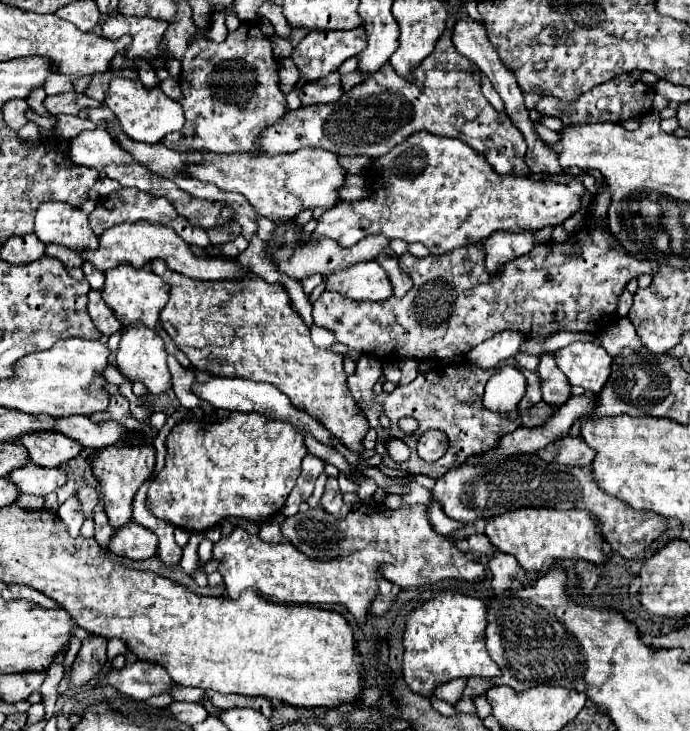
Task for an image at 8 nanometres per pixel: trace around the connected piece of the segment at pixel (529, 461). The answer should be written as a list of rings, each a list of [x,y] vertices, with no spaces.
[[[517,454],[517,456],[509,456],[503,460],[495,460],[489,462],[483,468],[475,468],[475,466],[459,466],[459,468],[451,468],[447,474],[443,474],[431,494],[435,496],[435,502],[441,504],[443,512],[459,522],[473,522],[477,518],[493,518],[499,516],[507,510],[513,508],[523,508],[523,506],[545,506],[545,508],[557,508],[557,510],[571,510],[571,508],[579,508],[579,510],[587,510],[593,516],[599,518],[599,528],[603,532],[603,536],[607,538],[607,542],[611,544],[611,548],[621,554],[623,558],[637,558],[643,554],[643,550],[657,540],[665,530],[667,530],[667,518],[663,516],[655,516],[655,512],[635,512],[631,506],[619,502],[613,496],[607,496],[595,482],[591,476],[591,468],[583,466],[583,468],[569,468],[569,466],[561,466],[555,462],[545,462],[541,460],[537,454]]]

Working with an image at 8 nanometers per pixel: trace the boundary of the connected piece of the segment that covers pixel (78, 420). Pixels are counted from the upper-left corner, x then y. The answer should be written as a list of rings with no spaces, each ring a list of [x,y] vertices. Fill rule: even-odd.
[[[61,416],[55,418],[55,430],[81,442],[85,448],[103,448],[127,438],[127,430],[117,422],[95,424],[87,416]]]

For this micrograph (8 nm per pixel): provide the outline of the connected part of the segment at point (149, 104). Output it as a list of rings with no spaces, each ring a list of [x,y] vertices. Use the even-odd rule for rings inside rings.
[[[121,76],[111,78],[109,90],[105,94],[105,106],[109,106],[111,112],[117,116],[121,130],[131,140],[137,140],[137,142],[147,142],[147,144],[161,142],[167,134],[179,132],[185,124],[181,104],[169,98],[161,90],[161,86],[147,88],[139,80],[131,80],[131,78],[121,78]]]

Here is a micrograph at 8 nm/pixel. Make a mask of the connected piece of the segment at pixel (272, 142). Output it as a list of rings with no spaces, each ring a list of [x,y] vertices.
[[[445,32],[439,38],[431,56],[427,56],[423,60],[423,64],[419,64],[419,68],[411,70],[413,82],[401,78],[387,62],[379,72],[371,74],[365,82],[347,90],[337,102],[313,104],[313,106],[307,106],[307,108],[301,106],[297,110],[291,110],[281,122],[263,130],[261,144],[259,144],[257,150],[269,152],[269,154],[277,154],[277,152],[283,154],[283,152],[295,152],[299,148],[323,148],[323,150],[335,152],[339,156],[361,156],[361,154],[365,154],[369,158],[379,158],[383,154],[387,154],[395,144],[403,142],[407,136],[411,136],[419,130],[427,130],[435,136],[449,136],[449,138],[457,138],[457,140],[465,142],[467,146],[471,146],[473,150],[483,154],[497,174],[525,176],[525,174],[531,172],[525,164],[527,142],[525,142],[523,134],[519,132],[519,128],[515,128],[515,124],[511,124],[511,120],[507,120],[507,114],[497,112],[487,102],[487,98],[481,92],[479,74],[481,74],[479,68],[455,50],[455,46],[451,42],[451,32]]]

